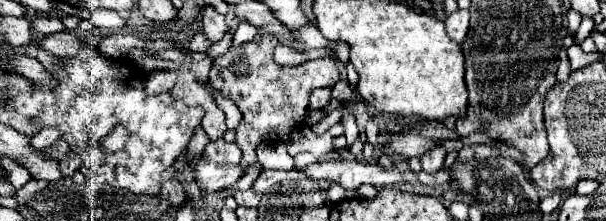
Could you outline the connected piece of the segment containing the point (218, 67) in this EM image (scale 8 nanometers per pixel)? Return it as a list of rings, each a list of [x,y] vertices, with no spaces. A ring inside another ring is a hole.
[[[268,32],[258,34],[246,45],[230,47],[222,57],[216,57],[216,63],[210,69],[210,83],[230,97],[242,111],[239,126],[236,129],[236,144],[242,153],[242,167],[256,163],[256,147],[264,141],[286,141],[296,125],[304,121],[308,109],[308,95],[316,87],[334,87],[340,81],[340,69],[334,57],[306,61],[296,67],[282,67],[274,61],[276,37]],[[264,39],[268,43],[258,41]]]

